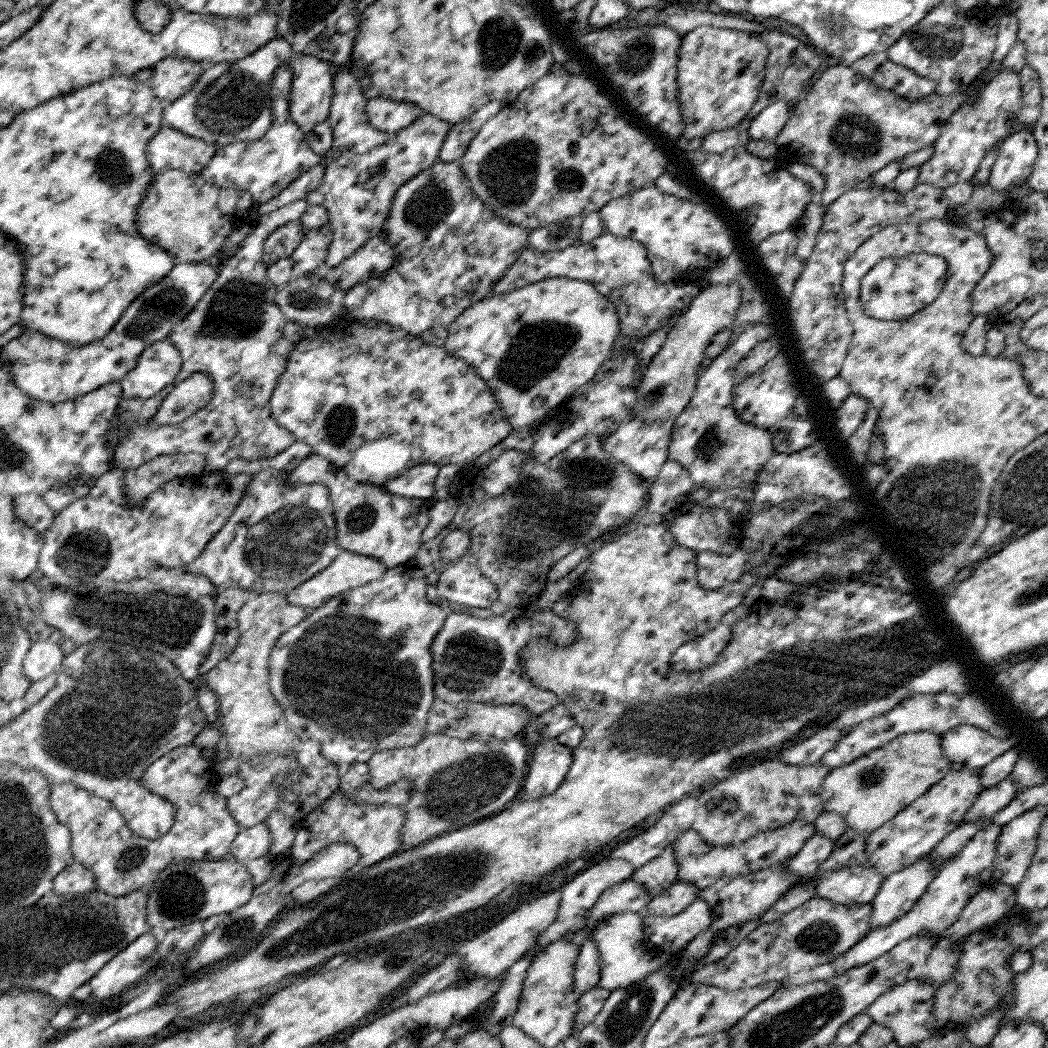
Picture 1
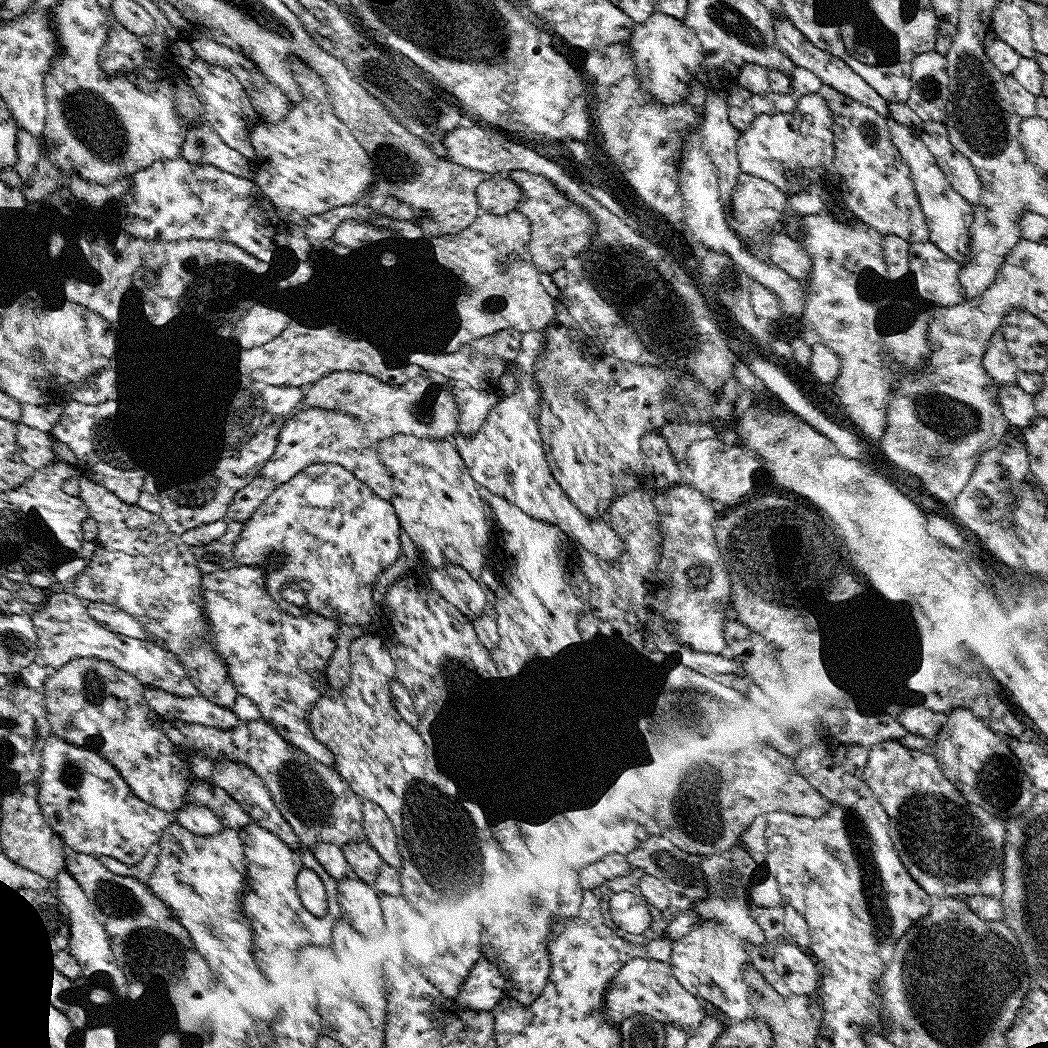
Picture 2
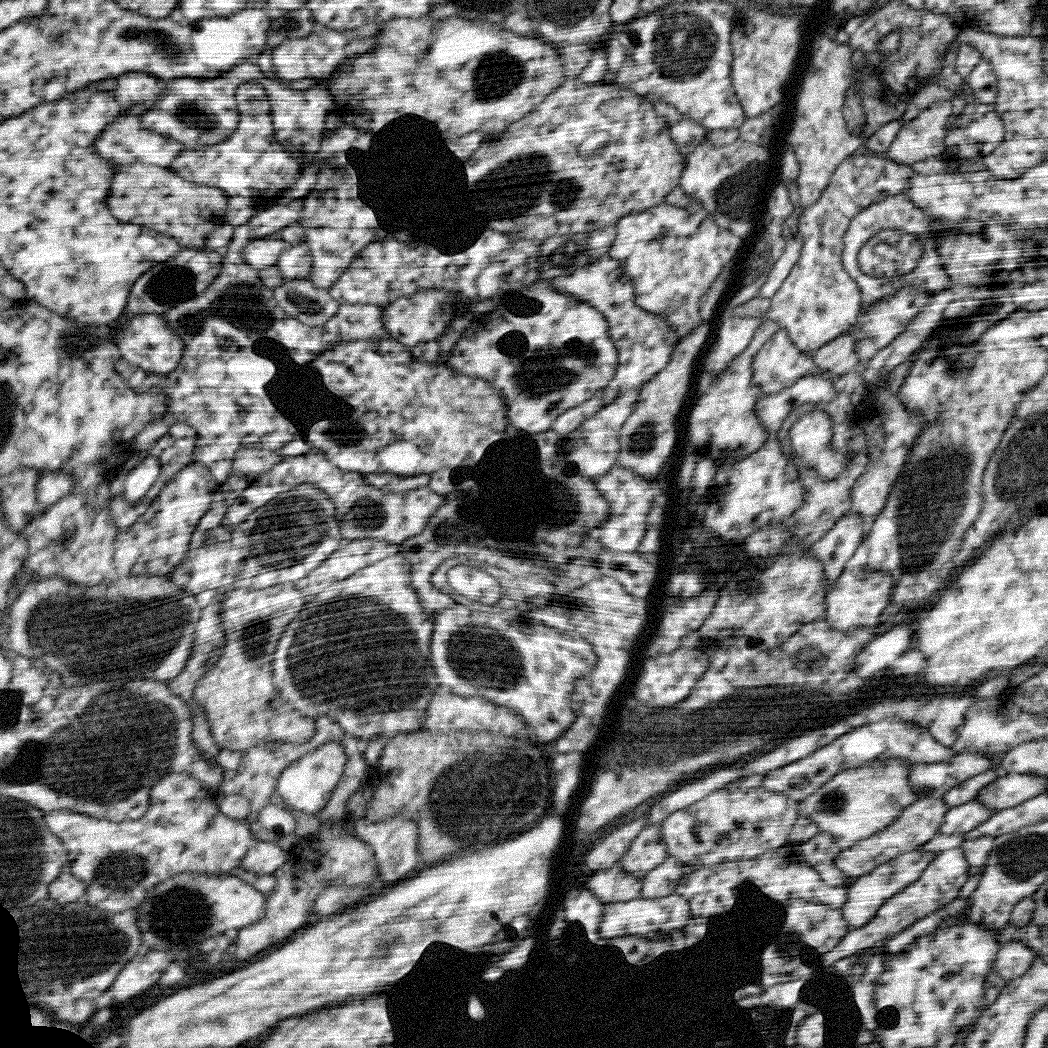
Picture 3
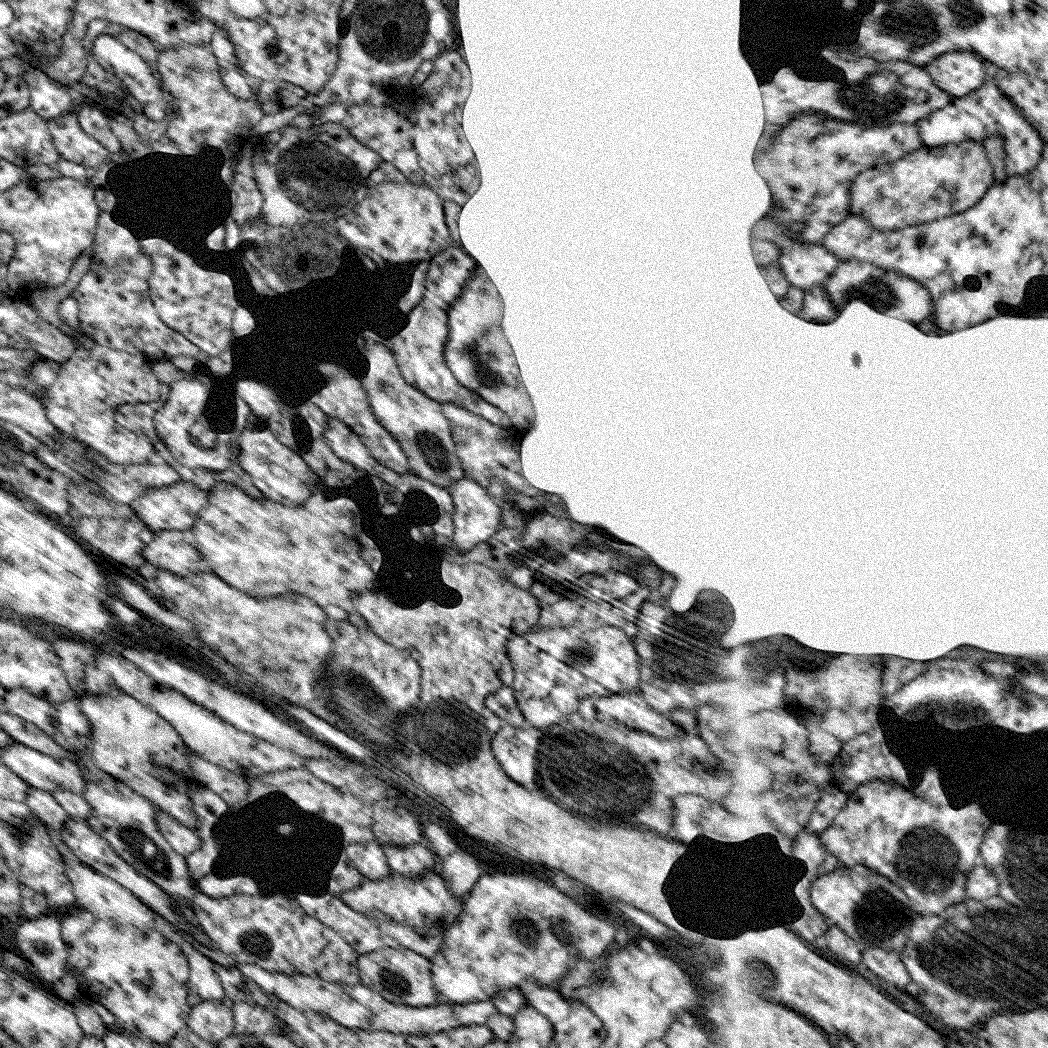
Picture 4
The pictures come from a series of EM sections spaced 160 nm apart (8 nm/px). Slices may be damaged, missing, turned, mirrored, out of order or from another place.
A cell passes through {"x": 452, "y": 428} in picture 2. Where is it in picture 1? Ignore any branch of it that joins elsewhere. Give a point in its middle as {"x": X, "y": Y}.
{"x": 669, "y": 383}

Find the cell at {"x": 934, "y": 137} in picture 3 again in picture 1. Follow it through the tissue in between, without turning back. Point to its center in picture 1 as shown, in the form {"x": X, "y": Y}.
{"x": 989, "y": 117}

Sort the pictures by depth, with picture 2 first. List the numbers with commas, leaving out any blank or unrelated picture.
2, 4, 3, 1

